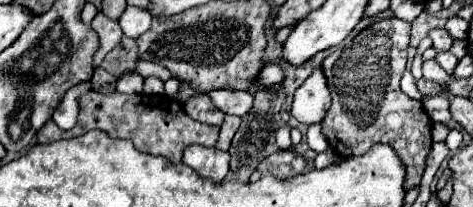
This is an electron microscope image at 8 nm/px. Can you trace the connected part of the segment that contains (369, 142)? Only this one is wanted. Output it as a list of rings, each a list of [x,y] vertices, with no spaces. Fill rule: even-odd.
[[[397,17],[377,21],[369,29],[355,35],[343,51],[333,51],[321,63],[333,97],[331,109],[321,123],[321,131],[327,137],[329,147],[339,157],[359,157],[375,143],[391,145],[407,171],[405,191],[421,183],[425,159],[433,143],[433,121],[425,113],[423,105],[407,97],[399,87],[407,63],[405,49],[409,47],[409,29],[411,23]]]

